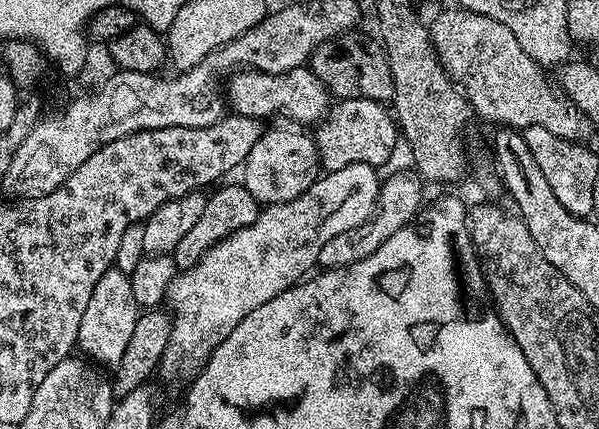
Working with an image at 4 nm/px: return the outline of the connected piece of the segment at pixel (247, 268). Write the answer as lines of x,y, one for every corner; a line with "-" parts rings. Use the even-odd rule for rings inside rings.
365,162
346,164
346,168
321,173
316,182
302,192
302,196
283,202
281,206
264,206
254,224
234,232
205,252
198,264
177,273
166,299
172,330
158,367
159,373
164,373
168,378
185,379
195,375
219,342
230,336
230,332
234,332
234,328
238,328
240,321
250,316
254,308
262,308
262,304
274,300
274,296
301,281
309,273
307,270
317,265
318,252
322,252
326,243
334,240
334,236
362,224
375,210
382,181
381,175
376,174
379,174
377,167
367,166

